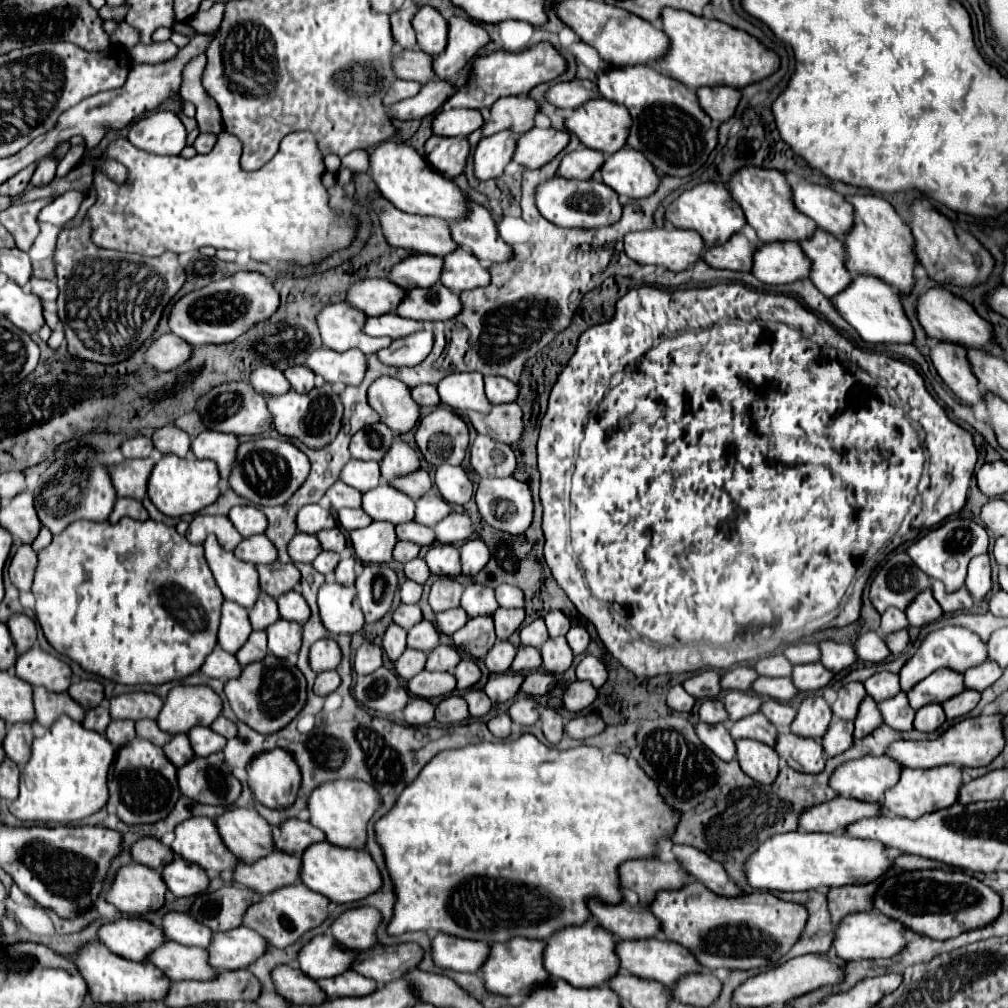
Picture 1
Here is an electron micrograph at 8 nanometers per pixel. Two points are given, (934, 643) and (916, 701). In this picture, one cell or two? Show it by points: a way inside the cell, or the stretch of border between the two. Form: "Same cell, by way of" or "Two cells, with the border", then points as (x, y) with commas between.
Two cells, with the border (906, 693), (913, 686), (916, 686), (917, 682), (923, 681), (923, 678), (927, 678), (927, 676), (935, 673), (935, 670), (948, 668), (955, 671)

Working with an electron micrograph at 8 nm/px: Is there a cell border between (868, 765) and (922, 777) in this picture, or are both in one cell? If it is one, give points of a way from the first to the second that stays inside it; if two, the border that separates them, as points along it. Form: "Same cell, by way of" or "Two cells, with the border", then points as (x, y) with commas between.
Two cells, with the border (879, 803), (879, 800), (883, 797), (883, 794), (889, 788), (891, 788), (891, 786), (894, 786), (899, 781), (899, 776), (902, 767)

